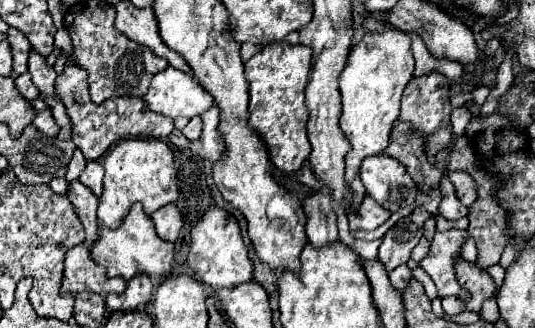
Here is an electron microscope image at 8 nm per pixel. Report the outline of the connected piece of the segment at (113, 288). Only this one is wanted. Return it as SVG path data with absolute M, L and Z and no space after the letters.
M84 244L74 246L66 252L64 260L64 278L62 292L96 292L96 294L122 294L126 290L126 282L122 278L108 278L106 270L92 262L90 252Z

